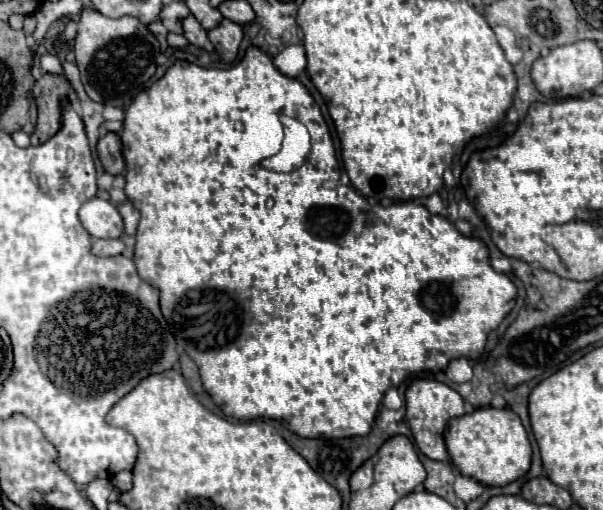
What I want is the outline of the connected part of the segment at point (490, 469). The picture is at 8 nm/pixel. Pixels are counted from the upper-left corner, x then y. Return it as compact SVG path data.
M482 407L472 413L450 419L444 431L444 441L452 465L462 475L482 485L508 485L518 477L526 475L526 471L530 469L532 447L526 429L520 417L508 407Z

